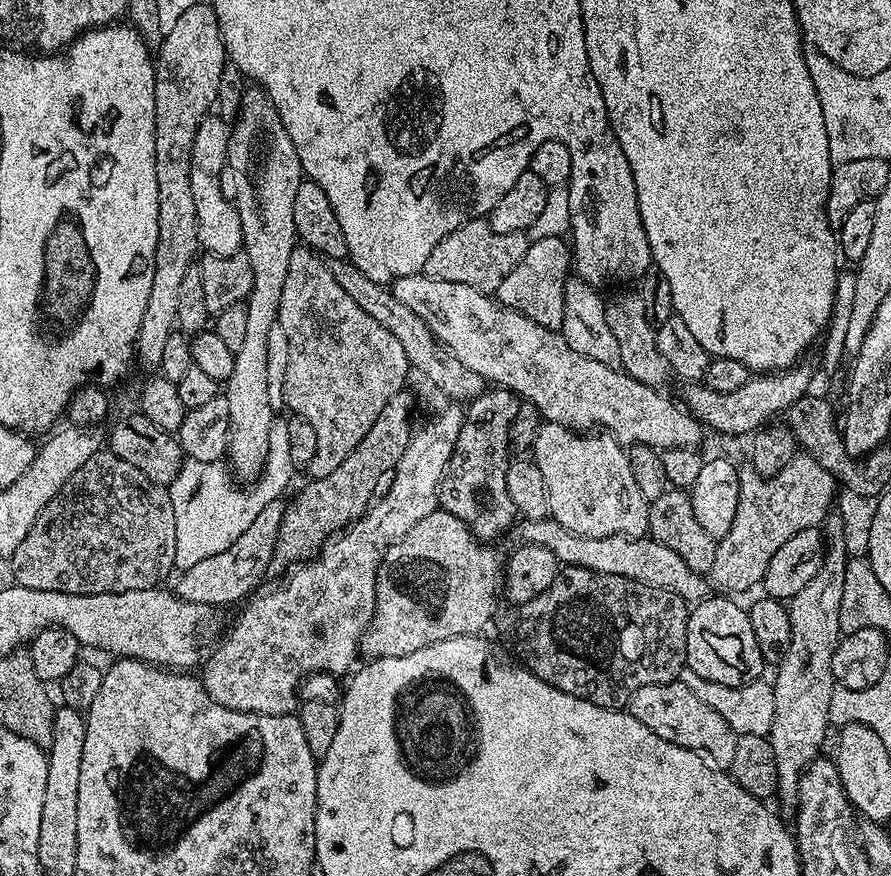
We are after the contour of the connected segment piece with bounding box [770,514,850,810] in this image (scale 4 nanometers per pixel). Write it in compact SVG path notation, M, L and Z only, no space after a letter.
M832 514L822 525L825 542L824 557L818 572L810 582L802 586L787 605L790 618L790 647L786 658L775 665L776 680L771 681L774 690L774 726L770 739L774 746L774 762L778 762L778 800L795 809L800 799L800 776L810 761L821 755L820 743L830 729L828 711L834 691L831 658L839 646L842 633L838 614L842 606L842 590L846 582L846 566L850 559L843 542L842 518Z

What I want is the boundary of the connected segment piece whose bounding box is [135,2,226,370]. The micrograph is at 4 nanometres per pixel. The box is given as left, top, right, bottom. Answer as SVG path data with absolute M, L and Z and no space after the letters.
M197 2L190 6L190 10L186 10L186 14L178 18L174 30L164 36L154 56L154 175L158 177L158 250L154 262L154 283L150 286L150 298L146 298L146 310L142 314L135 347L138 360L153 370L159 369L166 340L177 327L178 290L182 278L186 278L186 270L194 266L196 252L201 251L198 242L198 214L194 214L194 193L190 190L190 158L194 150L194 134L198 134L198 126L209 115L208 107L216 100L216 91L224 76L224 64L226 68L224 43L220 37L220 28L216 25L216 10L208 2Z

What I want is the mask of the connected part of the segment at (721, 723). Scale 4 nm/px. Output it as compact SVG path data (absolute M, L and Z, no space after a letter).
M679 679L671 680L668 684L642 686L629 698L626 710L642 726L650 726L658 738L666 738L674 746L682 746L691 752L706 754L707 759L721 770L731 769L734 762L734 749L738 746L738 736L730 725L717 714L711 706L706 706L702 698L694 695L690 686L681 684Z

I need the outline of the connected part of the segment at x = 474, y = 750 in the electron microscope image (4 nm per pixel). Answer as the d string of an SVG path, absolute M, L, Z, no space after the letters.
M444 672L423 673L416 680L408 680L400 692L396 692L396 700L392 700L392 741L394 754L399 756L399 767L408 772L409 778L423 788L449 788L455 786L462 778L469 778L468 772L476 768L481 761L483 747L480 711L473 703L472 695L464 692L461 684L456 684L453 675L444 676Z

